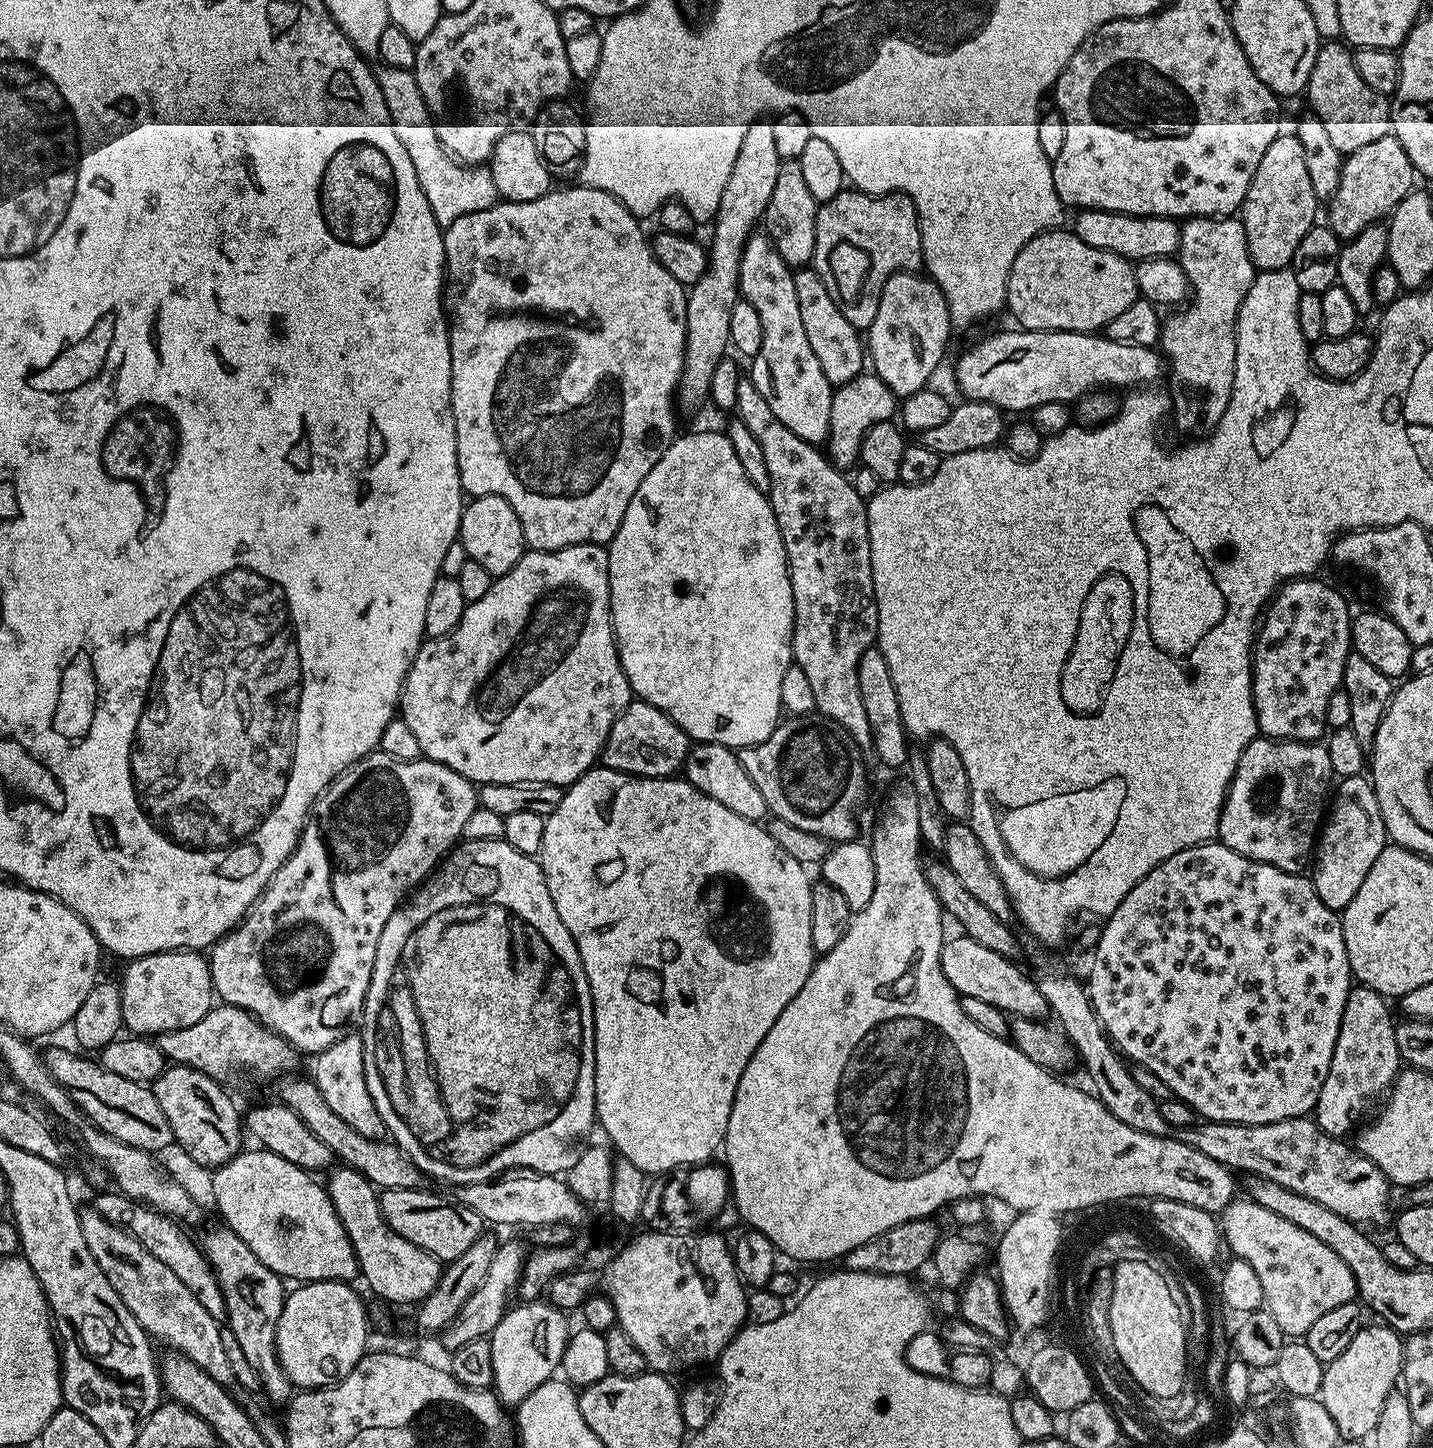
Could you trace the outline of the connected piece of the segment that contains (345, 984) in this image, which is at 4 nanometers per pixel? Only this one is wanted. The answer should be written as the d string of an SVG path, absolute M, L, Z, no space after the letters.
M379 750L354 762L341 776L335 776L328 783L328 788L316 800L314 811L305 823L303 832L300 833L300 840L297 842L295 850L290 854L290 858L286 858L284 865L272 875L272 881L265 886L262 894L250 905L244 919L212 945L210 963L215 995L223 1003L233 1004L246 1010L272 1032L277 1032L282 1038L286 1038L295 1046L297 1053L319 1054L330 1046L334 1046L334 1042L338 1042L340 1037L345 1035L347 1028L344 1027L347 1026L348 1019L351 1016L359 1017L364 1011L364 999L368 993L370 978L374 970L378 938L382 938L382 926L386 926L390 914L396 912L405 897L417 886L423 884L432 875L437 865L456 847L458 841L463 837L464 827L470 814L474 814L477 806L477 785L473 784L471 780L467 780L462 774L450 770L450 766L442 766L427 758L421 758L414 762L398 762L398 758L390 758L390 754Z

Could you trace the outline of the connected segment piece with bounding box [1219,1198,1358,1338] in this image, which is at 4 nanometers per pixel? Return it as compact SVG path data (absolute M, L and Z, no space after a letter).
M1234 1198L1224 1207L1222 1215L1219 1217L1220 1230L1223 1243L1232 1251L1231 1255L1242 1262L1250 1262L1250 1266L1258 1273L1258 1279L1262 1285L1264 1295L1264 1308L1272 1315L1274 1322L1284 1331L1285 1337L1302 1338L1326 1314L1329 1310L1334 1310L1337 1306L1351 1304L1357 1299L1356 1283L1354 1274L1350 1274L1350 1266L1330 1250L1330 1246L1325 1246L1314 1238L1314 1234L1302 1230L1302 1226L1294 1226L1294 1222L1286 1222L1286 1218L1273 1214L1271 1210L1266 1210L1266 1206L1258 1206L1258 1202L1247 1198Z

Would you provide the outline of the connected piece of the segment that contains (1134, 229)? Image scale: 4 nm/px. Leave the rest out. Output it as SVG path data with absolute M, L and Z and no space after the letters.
M1085 208L1077 211L1075 216L1075 234L1086 242L1086 246L1125 256L1133 262L1159 256L1175 257L1180 247L1181 225L1171 216L1127 216L1097 208Z

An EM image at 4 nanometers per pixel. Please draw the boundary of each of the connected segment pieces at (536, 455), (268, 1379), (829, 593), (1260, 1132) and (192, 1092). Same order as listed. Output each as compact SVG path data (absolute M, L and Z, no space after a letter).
M583 186L575 187L557 187L534 202L497 202L497 204L490 206L486 210L478 210L474 214L466 214L462 218L458 218L458 222L454 222L449 228L443 229L444 258L458 258L456 256L458 254L458 242L470 242L470 244L478 242L478 238L476 238L478 230L496 230L496 322L488 322L484 326L482 324L474 326L472 330L476 330L476 332L470 332L470 336L464 336L460 332L460 330L464 330L462 324L458 328L449 327L448 330L450 362L452 363L452 413L454 414L454 422L456 423L456 453L458 454L460 486L472 498L478 496L497 496L506 502L510 502L514 514L518 514L518 522L524 531L524 543L533 552L553 552L554 550L562 550L566 546L574 546L575 544L602 544L605 546L611 544L618 526L622 526L622 514L626 514L626 506L630 506L630 498L634 498L634 490L638 490L638 486L642 486L642 478L646 478L646 474L650 474L650 470L654 470L654 462L658 462L658 458L662 458L662 454L666 454L666 450L672 445L673 440L678 435L678 429L676 429L677 409L674 407L674 393L676 387L680 385L680 375L684 369L684 351L686 350L686 306L688 305L688 293L685 285L680 284L678 278L674 278L674 274L670 274L670 270L666 270L661 266L649 237L647 240L644 237L643 230L640 229L641 221L633 216L630 210L626 210L626 206L622 206L622 202L618 202L618 198L606 194L606 190L585 188Z
M227 1226L219 1227L205 1234L202 1247L222 1290L222 1298L228 1311L226 1327L232 1331L234 1338L238 1338L243 1356L250 1362L254 1374L258 1374L260 1388L265 1396L263 1399L268 1404L287 1405L294 1395L294 1385L286 1370L282 1370L282 1362L278 1362L276 1349L278 1318L282 1318L286 1295L285 1281L277 1272L258 1262L258 1254L254 1254L254 1250L250 1250L250 1246L242 1242L242 1238L235 1236Z
M741 378L738 382L734 412L746 430L758 438L758 446L762 446L766 467L770 470L770 490L766 495L772 501L774 518L786 546L788 573L794 590L792 659L810 681L816 712L838 722L838 726L845 728L861 749L871 749L870 721L866 718L866 706L862 706L862 690L858 690L858 662L862 662L862 654L876 644L878 630L878 602L870 566L867 503L858 490L854 490L851 479L817 445L798 438L798 434L786 430L786 426L778 422L774 410L770 410L766 397L758 394L758 386L754 386L751 378Z
M1295 1116L1294 1118L1286 1118L1282 1122L1266 1122L1265 1124L1218 1124L1215 1122L1197 1122L1190 1125L1189 1128L1175 1129L1174 1138L1178 1142L1182 1142L1186 1146L1190 1146L1194 1150L1198 1150L1198 1154L1206 1154L1206 1158L1214 1158L1214 1162L1218 1162L1222 1166L1231 1168L1233 1173L1249 1172L1247 1175L1252 1178L1269 1180L1270 1182L1278 1182L1278 1186L1286 1186L1286 1190L1294 1190L1294 1194L1302 1194L1302 1198L1314 1198L1314 1202L1322 1202L1322 1206L1327 1206L1329 1210L1334 1210L1334 1214L1342 1214L1342 1218L1351 1220L1352 1223L1361 1226L1369 1226L1380 1228L1383 1224L1391 1225L1394 1220L1394 1211L1392 1212L1392 1191L1393 1185L1386 1178L1386 1174L1382 1174L1382 1170L1378 1170L1378 1166L1374 1166L1374 1162L1370 1162L1370 1158L1363 1156L1359 1150L1351 1143L1345 1142L1343 1139L1326 1134L1316 1124L1315 1119L1308 1116Z
M168 1066L150 1085L153 1094L170 1122L173 1141L193 1160L207 1170L215 1170L227 1160L233 1160L242 1150L242 1112L223 1092L211 1076L187 1066Z

